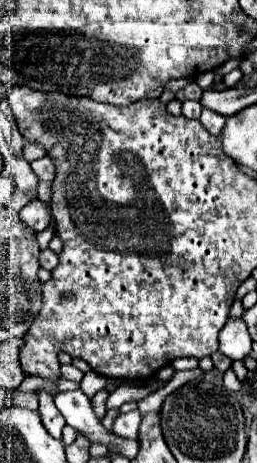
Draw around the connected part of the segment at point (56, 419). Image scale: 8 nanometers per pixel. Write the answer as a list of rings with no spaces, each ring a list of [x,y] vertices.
[[[40,389],[38,391],[38,401],[40,401],[40,407],[38,407],[38,413],[42,417],[42,423],[46,427],[46,431],[54,437],[54,439],[62,439],[62,427],[64,427],[64,417],[60,415],[60,411],[56,409],[54,405],[54,397]]]

